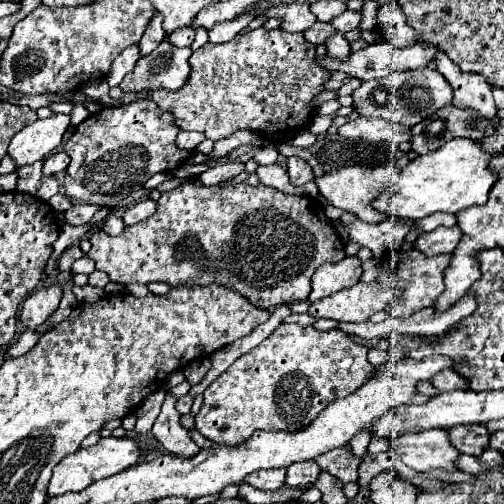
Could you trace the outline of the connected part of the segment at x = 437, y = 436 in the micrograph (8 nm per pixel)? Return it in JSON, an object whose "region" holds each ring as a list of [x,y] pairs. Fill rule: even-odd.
{"region":[[[425,430],[419,434],[399,436],[391,444],[391,452],[395,452],[409,468],[417,472],[457,470],[455,460],[459,458],[459,452],[451,446],[451,438],[445,430]]]}

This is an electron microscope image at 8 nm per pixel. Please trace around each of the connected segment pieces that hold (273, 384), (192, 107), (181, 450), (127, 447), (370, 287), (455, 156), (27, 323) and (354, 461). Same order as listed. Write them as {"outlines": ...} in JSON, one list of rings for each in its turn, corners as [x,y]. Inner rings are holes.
{"outlines":[[[[281,324],[265,338],[257,348],[235,360],[203,394],[203,406],[197,414],[197,430],[211,442],[237,446],[249,438],[257,428],[261,430],[299,430],[307,426],[329,402],[335,398],[349,396],[359,386],[367,382],[373,374],[373,366],[367,360],[369,348],[361,342],[355,342],[349,334],[343,334],[339,328],[321,332],[313,326],[301,324]]],[[[263,28],[249,30],[247,34],[239,34],[223,44],[207,42],[205,46],[193,52],[189,64],[193,72],[181,90],[169,92],[159,88],[151,94],[151,98],[161,110],[171,112],[175,116],[177,126],[181,130],[199,130],[205,132],[211,140],[219,140],[239,128],[261,132],[271,142],[291,140],[299,130],[307,128],[311,118],[309,102],[315,94],[321,92],[321,86],[331,78],[331,74],[327,74],[327,70],[315,62],[315,46],[307,42],[301,32],[291,34],[279,28],[271,32]]],[[[167,392],[161,414],[153,424],[153,436],[165,446],[167,452],[189,458],[199,452],[199,446],[189,438],[187,430],[181,426],[181,414],[175,410],[175,402],[177,398]]],[[[107,436],[107,438],[101,438],[95,446],[91,448],[79,448],[75,454],[69,454],[67,458],[63,458],[55,470],[53,470],[53,476],[51,476],[51,482],[49,482],[49,496],[59,496],[59,494],[65,494],[65,492],[79,492],[83,490],[85,486],[101,480],[101,478],[107,478],[107,476],[113,476],[121,470],[127,470],[131,466],[135,466],[139,462],[143,454],[143,444],[137,440],[137,438],[115,438],[115,436]]],[[[359,282],[353,288],[347,290],[339,290],[323,300],[317,300],[315,304],[311,304],[309,314],[315,318],[333,318],[337,322],[363,322],[369,320],[375,312],[383,310],[387,304],[391,304],[395,298],[399,298],[399,290],[383,290],[383,286],[379,286],[377,282]]],[[[453,138],[451,142],[439,146],[435,152],[411,160],[411,164],[399,172],[395,182],[373,202],[373,206],[385,212],[389,218],[419,220],[433,212],[457,214],[463,208],[485,204],[489,190],[499,178],[493,170],[489,170],[493,156],[497,154],[485,152],[481,142],[469,138]]],[[[53,284],[49,288],[39,288],[27,296],[21,308],[21,322],[25,328],[37,328],[43,324],[59,306],[61,300],[61,286]]],[[[335,448],[327,454],[321,454],[315,460],[323,470],[335,474],[337,478],[345,482],[355,482],[357,480],[357,466],[361,458],[355,458],[351,452],[345,452],[345,448]]]]}

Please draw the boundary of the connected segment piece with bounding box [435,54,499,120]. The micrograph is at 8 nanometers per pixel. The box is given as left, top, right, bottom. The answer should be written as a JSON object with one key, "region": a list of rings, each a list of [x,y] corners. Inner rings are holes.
{"region":[[[445,54],[435,56],[437,70],[447,78],[453,88],[453,104],[457,108],[471,108],[477,110],[487,120],[497,120],[497,106],[493,102],[493,88],[491,84],[479,74],[463,74],[459,66],[447,58]]]}

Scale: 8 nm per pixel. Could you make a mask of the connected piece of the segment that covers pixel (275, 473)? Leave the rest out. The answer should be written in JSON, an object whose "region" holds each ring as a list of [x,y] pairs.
{"region":[[[259,470],[251,474],[245,482],[259,490],[279,490],[285,484],[285,474],[287,470]]]}

